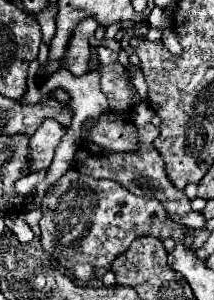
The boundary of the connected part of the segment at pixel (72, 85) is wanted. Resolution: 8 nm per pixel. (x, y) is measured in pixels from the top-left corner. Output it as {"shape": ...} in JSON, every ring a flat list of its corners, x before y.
{"shape":[[60,66,46,82,42,82,42,96,54,88,64,88,72,96,72,112,74,120,82,124,88,116,102,116,108,112,108,100,100,90,100,74,96,70,88,70,84,76,74,76,72,72]]}

